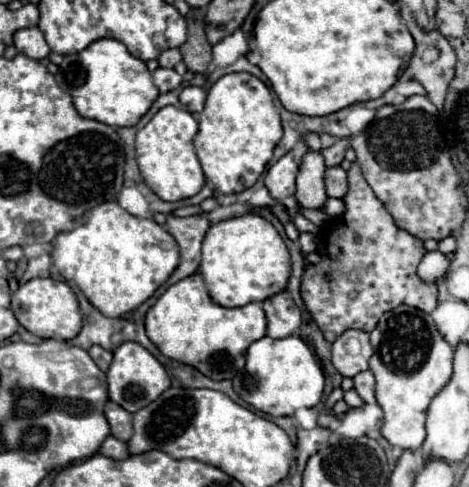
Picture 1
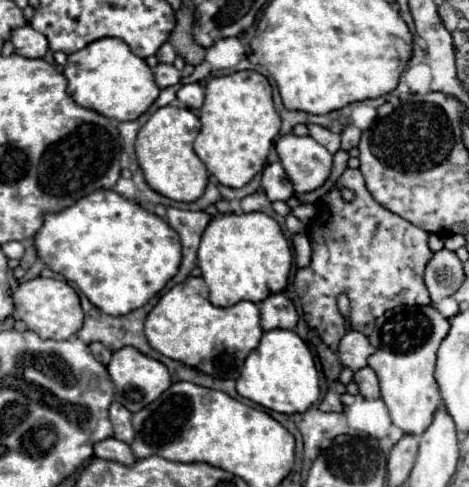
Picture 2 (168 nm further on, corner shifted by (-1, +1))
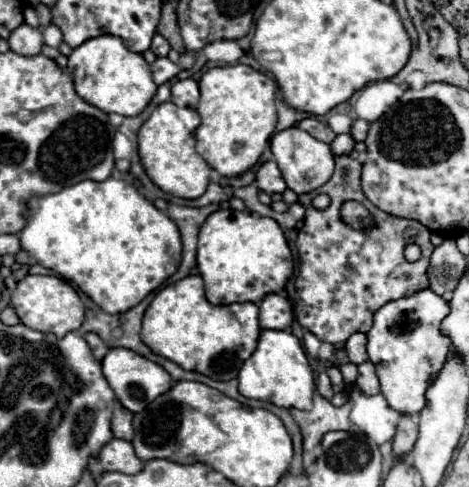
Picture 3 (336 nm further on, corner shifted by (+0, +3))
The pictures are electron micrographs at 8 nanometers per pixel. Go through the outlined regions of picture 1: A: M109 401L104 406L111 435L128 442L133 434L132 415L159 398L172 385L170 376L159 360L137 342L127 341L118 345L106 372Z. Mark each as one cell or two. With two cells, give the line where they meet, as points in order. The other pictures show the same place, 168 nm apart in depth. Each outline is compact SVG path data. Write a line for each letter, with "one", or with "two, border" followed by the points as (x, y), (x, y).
A: two, border (109, 401), (118, 403), (132, 414)

